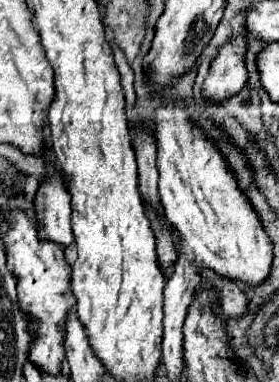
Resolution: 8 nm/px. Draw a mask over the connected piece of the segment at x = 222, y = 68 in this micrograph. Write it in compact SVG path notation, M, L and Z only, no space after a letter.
M235 33L223 47L209 67L209 75L203 83L203 97L211 105L221 105L225 99L239 93L247 83L245 69L247 33Z

